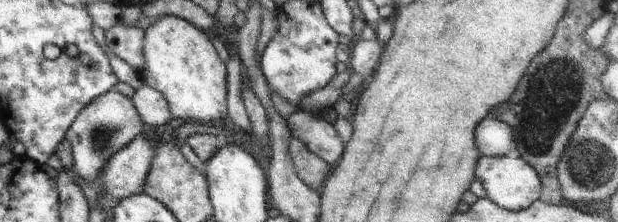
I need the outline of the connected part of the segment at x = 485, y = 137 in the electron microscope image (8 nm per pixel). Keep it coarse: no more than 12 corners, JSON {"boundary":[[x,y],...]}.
{"boundary":[[492,115],[476,127],[482,156],[515,154],[511,127]]}

